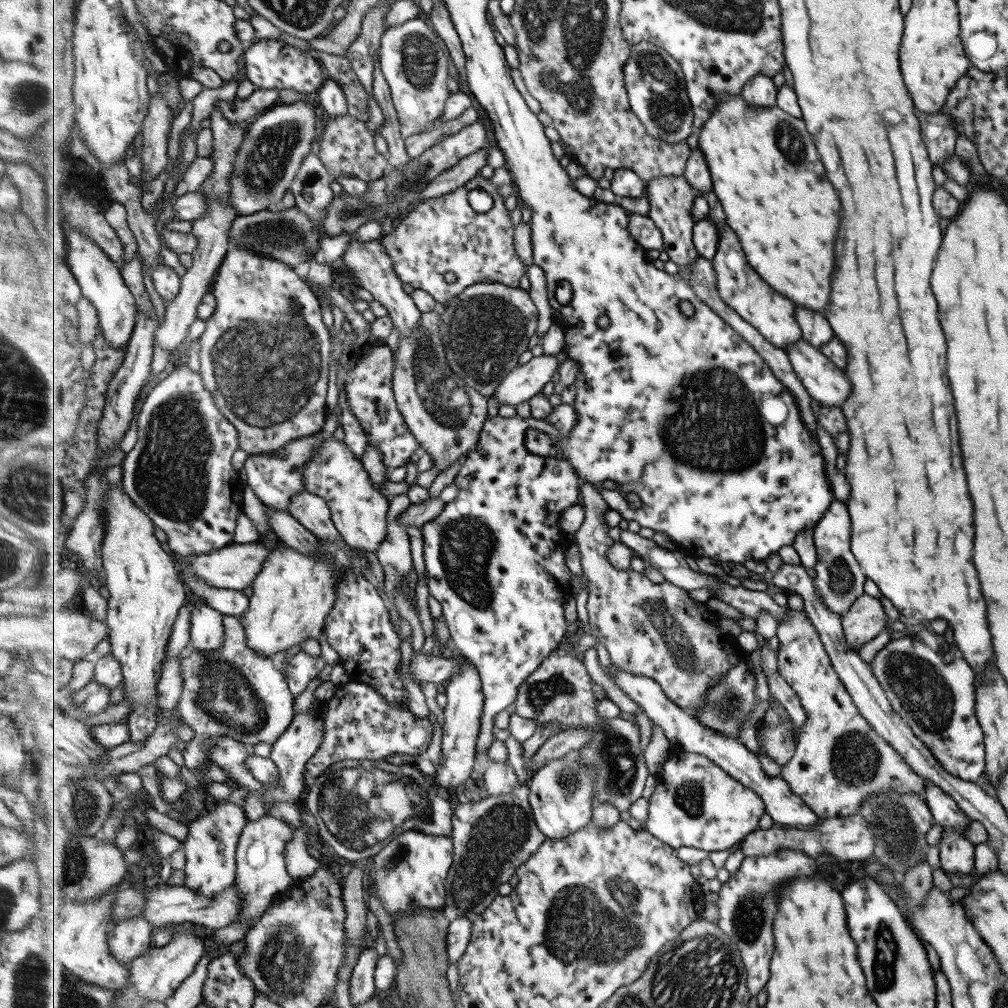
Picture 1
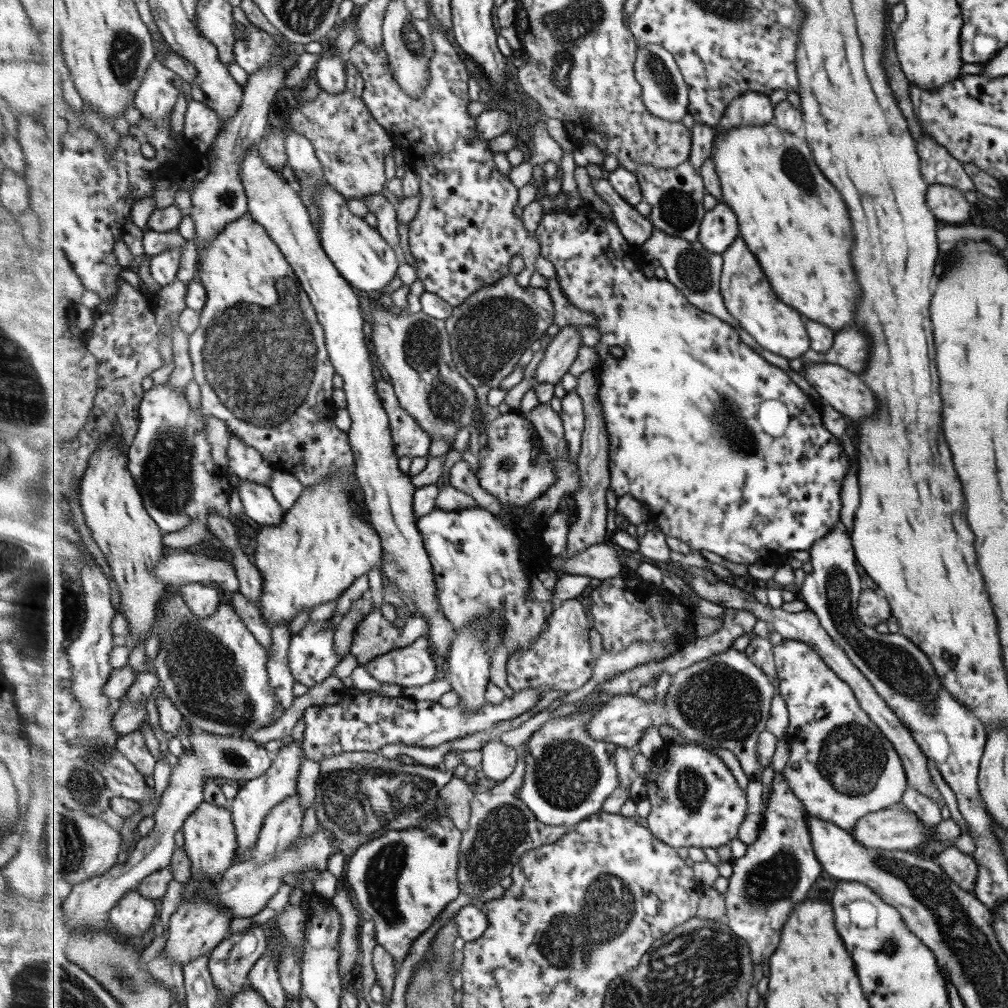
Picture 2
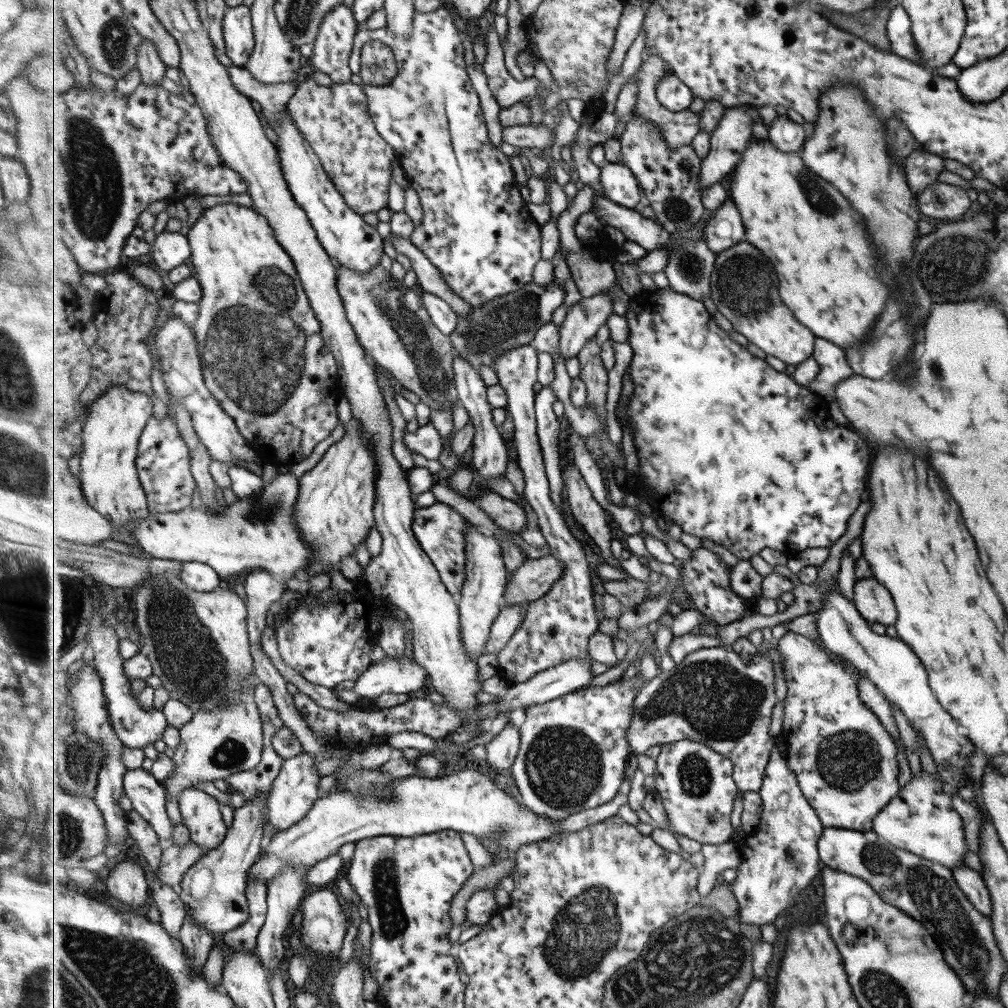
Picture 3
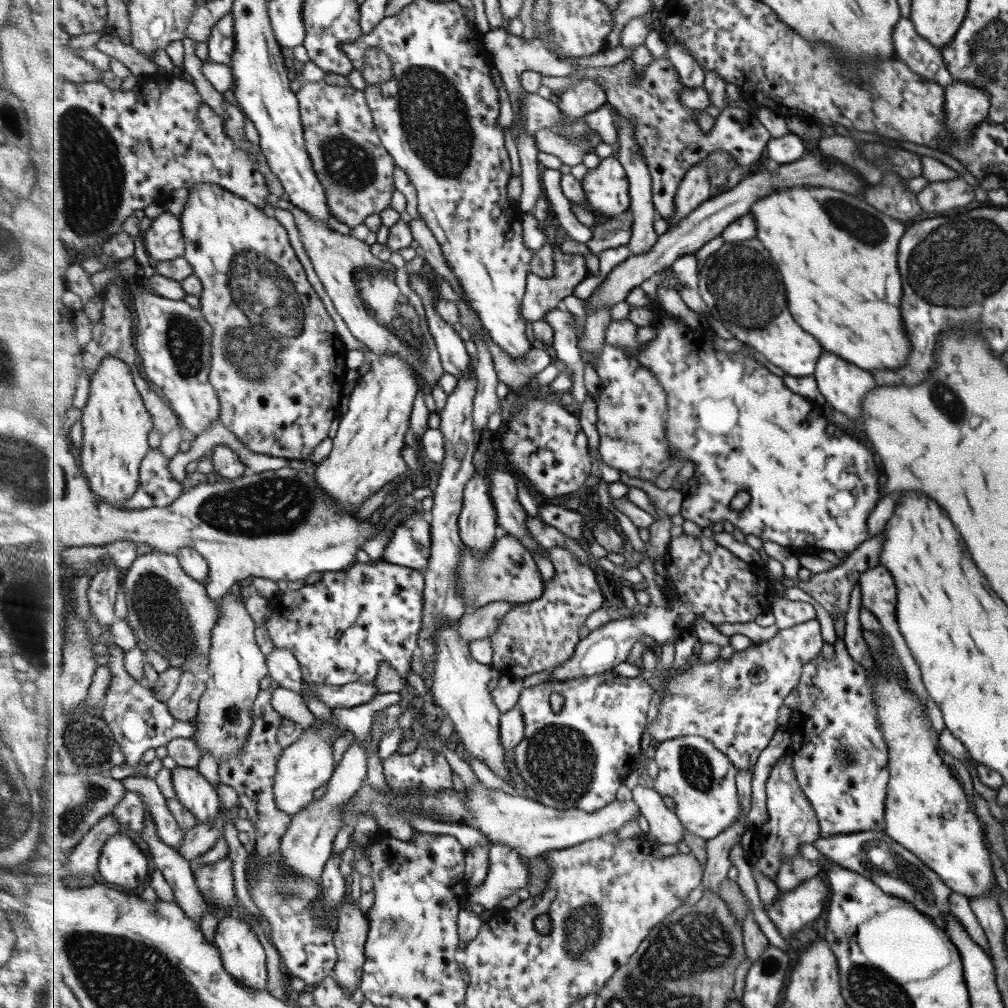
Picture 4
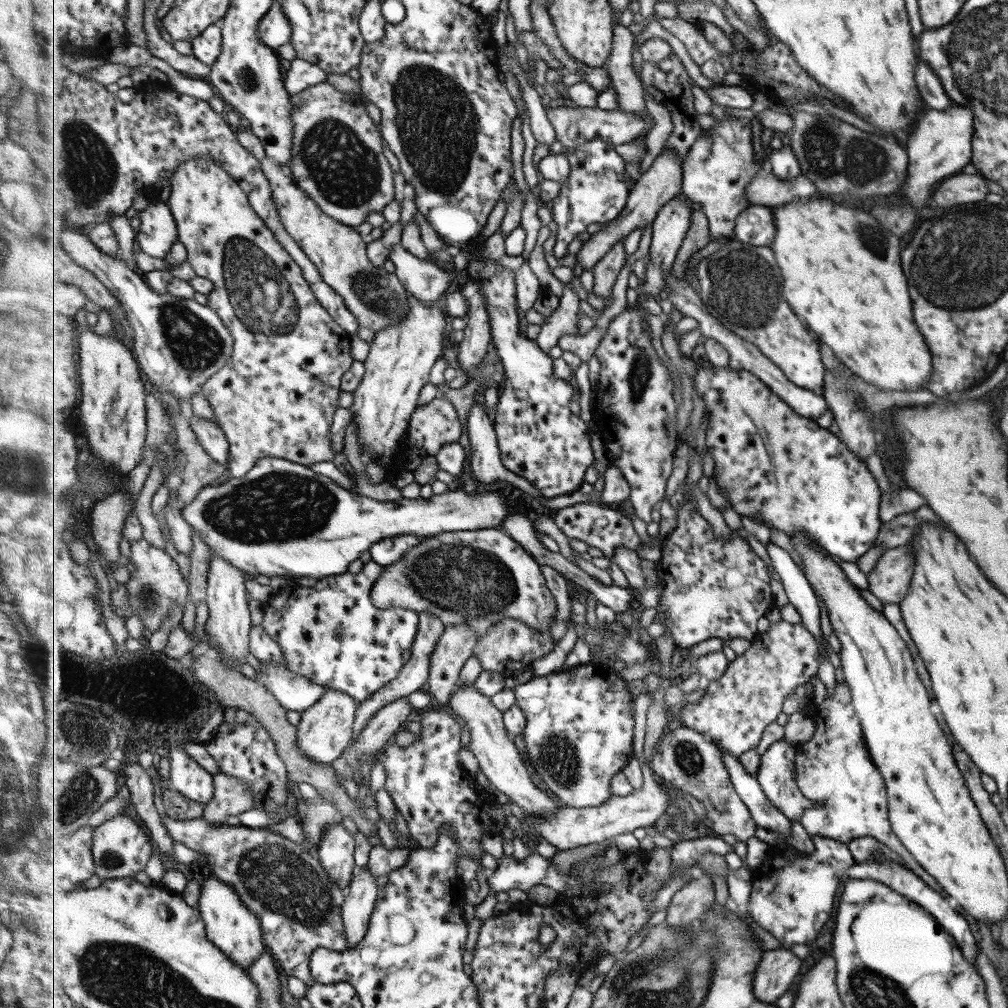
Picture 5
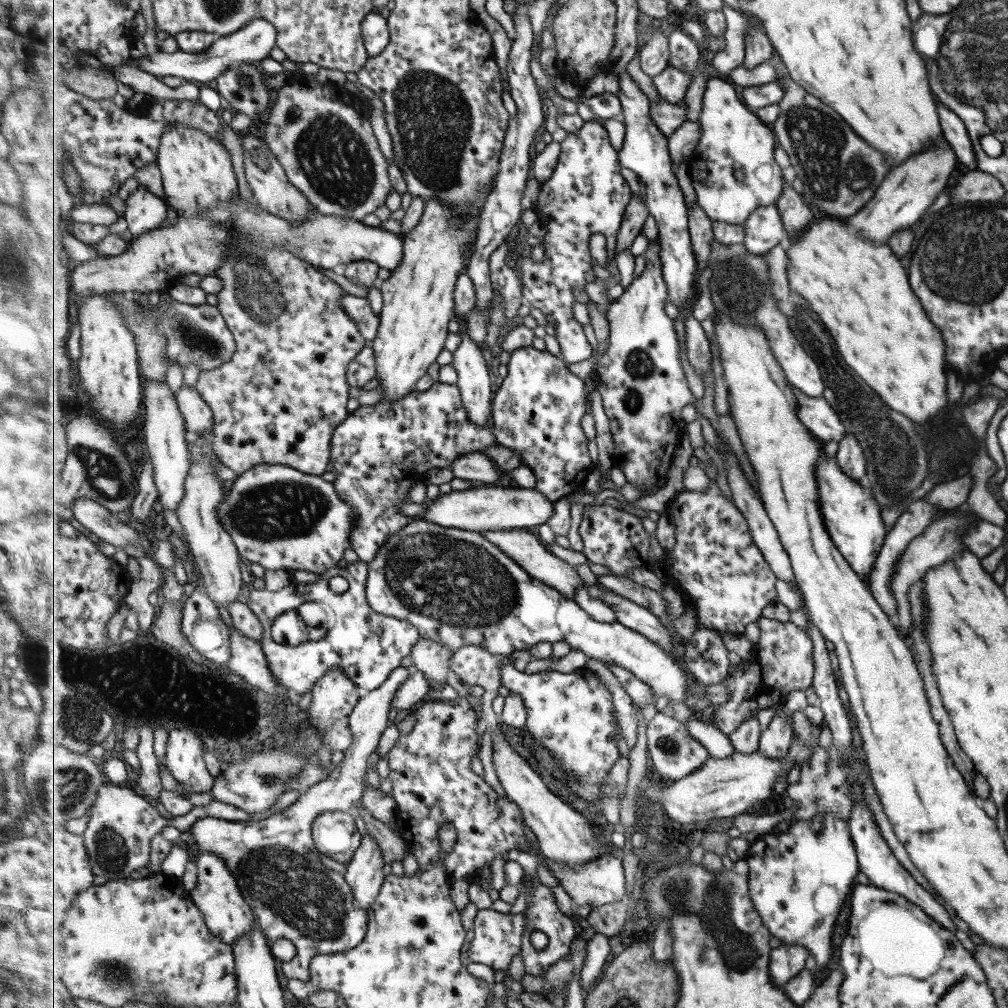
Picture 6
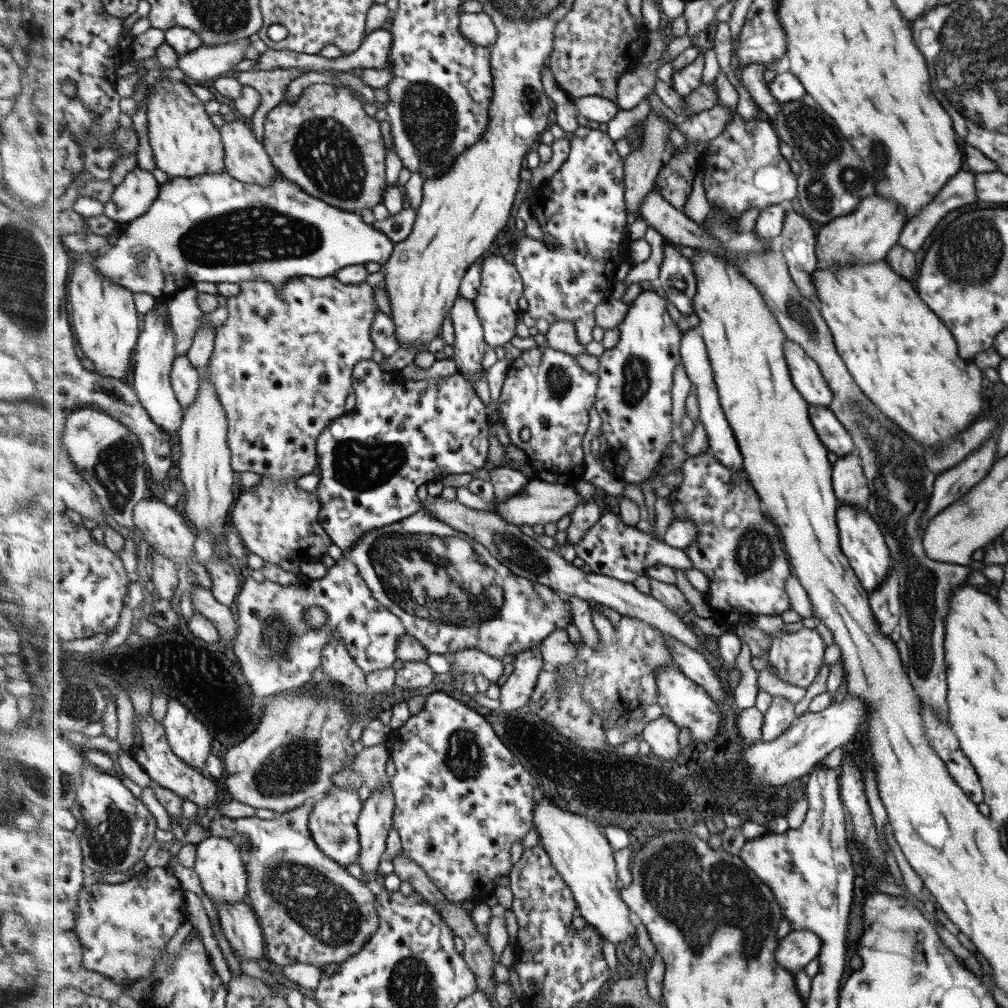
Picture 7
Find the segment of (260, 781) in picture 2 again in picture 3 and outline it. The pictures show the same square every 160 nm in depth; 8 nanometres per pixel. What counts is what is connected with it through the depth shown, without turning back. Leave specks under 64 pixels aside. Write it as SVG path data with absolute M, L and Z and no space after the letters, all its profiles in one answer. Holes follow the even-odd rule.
M255 798L255 800L246 800L245 806L237 808L233 812L234 821L223 845L207 852L199 862L193 864L178 887L181 900L185 903L189 915L199 926L210 932L223 935L249 920L251 912L246 896L248 871L262 854L261 844L265 845L263 809L267 804L263 798Z

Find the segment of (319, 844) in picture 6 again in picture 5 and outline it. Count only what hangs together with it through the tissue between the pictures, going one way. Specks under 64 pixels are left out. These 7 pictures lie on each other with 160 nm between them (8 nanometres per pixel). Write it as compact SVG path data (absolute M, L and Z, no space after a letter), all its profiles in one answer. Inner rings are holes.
M329 825L325 827L323 839L318 850L318 859L322 862L331 880L337 883L337 887L348 889L355 876L355 838L345 826Z

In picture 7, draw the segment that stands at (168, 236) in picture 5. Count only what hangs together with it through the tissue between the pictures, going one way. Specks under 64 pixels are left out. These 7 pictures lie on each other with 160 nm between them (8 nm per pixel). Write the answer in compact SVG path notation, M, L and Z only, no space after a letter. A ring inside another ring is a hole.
M136 165L132 171L127 173L121 184L116 187L111 200L105 203L104 215L116 224L123 223L128 225L148 212L159 195L160 186L159 182L155 180L155 176L151 171L143 170Z

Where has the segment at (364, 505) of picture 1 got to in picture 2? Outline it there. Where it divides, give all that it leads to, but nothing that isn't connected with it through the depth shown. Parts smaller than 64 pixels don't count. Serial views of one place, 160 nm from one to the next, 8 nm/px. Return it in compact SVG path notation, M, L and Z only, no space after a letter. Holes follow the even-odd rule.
M253 217L238 218L225 227L223 232L208 242L197 242L200 252L200 264L197 279L207 290L207 303L200 314L200 326L190 336L190 356L194 363L194 380L200 388L201 406L206 415L220 419L234 436L240 438L245 444L259 450L267 459L274 463L276 470L296 476L304 486L317 486L336 474L338 470L355 470L357 462L354 455L350 434L337 428L335 420L335 400L333 400L333 374L337 373L335 366L327 352L327 340L325 329L319 323L318 314L315 312L309 295L302 288L294 267L285 258L277 243L270 237L266 228Z

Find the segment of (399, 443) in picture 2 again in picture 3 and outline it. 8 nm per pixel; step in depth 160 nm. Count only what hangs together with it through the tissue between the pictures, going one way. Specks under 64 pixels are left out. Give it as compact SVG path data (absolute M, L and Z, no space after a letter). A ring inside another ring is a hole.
M431 423L417 428L414 432L405 431L403 441L410 452L416 452L429 460L439 460L445 449L443 439Z

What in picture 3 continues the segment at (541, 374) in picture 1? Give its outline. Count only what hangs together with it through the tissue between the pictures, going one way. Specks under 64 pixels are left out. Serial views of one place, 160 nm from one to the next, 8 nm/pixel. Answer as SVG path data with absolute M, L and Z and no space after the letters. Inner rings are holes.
M607 291L603 295L595 295L589 299L581 298L575 306L568 310L564 323L560 326L561 355L563 359L579 357L585 345L605 325L613 313L615 299Z

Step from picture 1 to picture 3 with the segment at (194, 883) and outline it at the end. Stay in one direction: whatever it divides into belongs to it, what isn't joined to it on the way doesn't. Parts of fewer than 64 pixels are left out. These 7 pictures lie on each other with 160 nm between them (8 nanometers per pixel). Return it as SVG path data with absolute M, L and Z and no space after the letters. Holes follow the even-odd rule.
M189 787L181 793L179 801L183 821L191 831L191 841L207 852L221 847L228 829L217 798L196 787Z

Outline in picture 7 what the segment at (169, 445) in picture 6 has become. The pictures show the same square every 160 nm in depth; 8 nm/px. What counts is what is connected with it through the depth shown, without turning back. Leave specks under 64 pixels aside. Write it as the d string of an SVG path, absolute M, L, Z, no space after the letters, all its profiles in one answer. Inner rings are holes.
M168 298L156 299L154 308L144 316L143 335L139 338L139 347L135 348L134 354L134 389L151 419L177 442L184 409L172 387L171 371L178 356L175 349L177 342L170 313L161 309L164 301L168 302Z

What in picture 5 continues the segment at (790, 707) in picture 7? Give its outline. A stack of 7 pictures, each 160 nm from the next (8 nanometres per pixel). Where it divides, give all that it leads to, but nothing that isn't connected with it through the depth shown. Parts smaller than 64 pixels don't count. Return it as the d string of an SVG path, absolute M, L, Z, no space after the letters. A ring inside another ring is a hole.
M782 738L763 755L757 773L769 801L791 821L801 821L805 810L811 808L811 800L799 790L796 772L796 747Z

